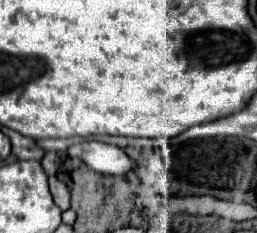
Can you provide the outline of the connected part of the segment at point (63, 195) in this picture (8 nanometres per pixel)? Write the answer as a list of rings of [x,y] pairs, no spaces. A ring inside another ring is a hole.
[[[50,176],[49,177],[49,188],[50,192],[53,196],[54,202],[62,212],[66,211],[70,208],[70,193],[68,188],[62,183],[57,176]]]

